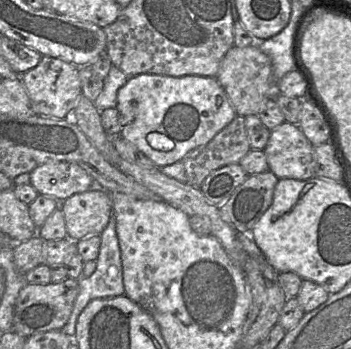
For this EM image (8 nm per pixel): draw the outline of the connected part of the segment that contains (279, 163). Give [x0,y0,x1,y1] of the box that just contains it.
[263,121,314,180]

